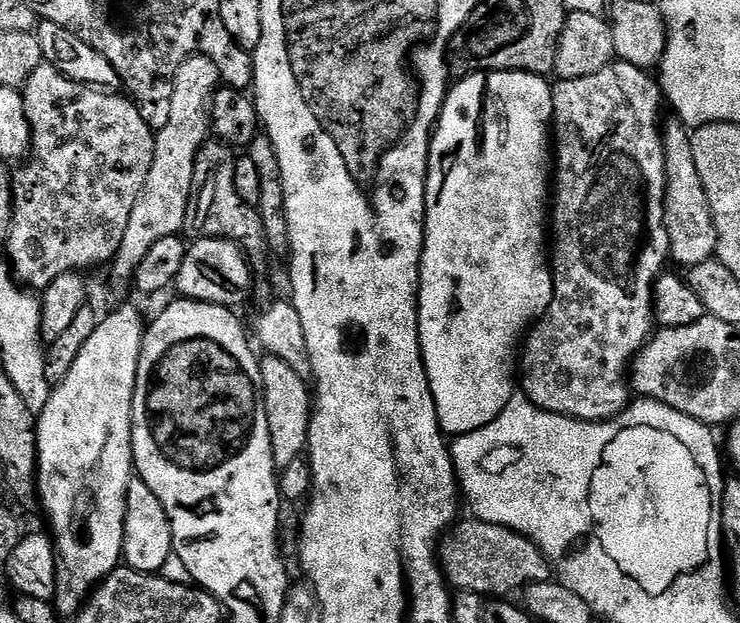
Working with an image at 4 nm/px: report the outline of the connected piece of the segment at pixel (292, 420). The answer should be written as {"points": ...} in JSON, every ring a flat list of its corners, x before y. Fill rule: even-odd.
{"points":[[264,354,259,357,259,362,266,422,270,422,270,446,274,450,274,462,277,466,283,466,294,462,294,458,305,455,314,411,314,396,309,381,300,377,301,369,290,366,290,362,281,356]]}

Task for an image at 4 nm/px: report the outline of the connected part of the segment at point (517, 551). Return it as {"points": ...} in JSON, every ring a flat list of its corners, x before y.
{"points":[[461,519,438,545,440,570,456,592,473,592,485,598,508,598,512,588,520,590,530,584,545,583,546,561,534,541,506,526,467,519]]}

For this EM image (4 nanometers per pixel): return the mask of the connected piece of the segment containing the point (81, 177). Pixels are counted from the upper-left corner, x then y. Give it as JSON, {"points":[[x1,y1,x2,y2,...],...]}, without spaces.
{"points":[[45,62,38,66,38,70,34,70,34,74,30,74,30,78,23,86,22,93,26,118,32,131,32,147,30,159,23,165,25,168,20,173,17,171,12,177,12,231,8,234,6,251,8,251,9,258,7,257,7,259,10,261,10,267,17,281,29,289,42,290,46,286,50,286,50,282,54,282,54,278,60,277,61,274,87,273,88,268,96,268,99,264,104,263,107,265,116,259,118,250,122,246,122,237,126,234,126,226,130,226,130,214,134,214,134,206,146,186,146,178,150,174,150,166,154,162,156,132,144,121,135,103,127,95,115,96,117,94,115,91,79,84]]}

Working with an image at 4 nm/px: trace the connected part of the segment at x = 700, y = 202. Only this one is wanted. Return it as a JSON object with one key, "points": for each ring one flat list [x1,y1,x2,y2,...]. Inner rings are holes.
{"points":[[679,119,665,123,662,128,664,137,664,165,666,166,666,194,664,195,664,221,670,234,670,256,677,260,684,270,698,266,702,262,716,256,718,234,714,226,714,218,710,210,710,202,706,198,706,190,702,186,702,178,698,178,698,165,694,163,694,150,689,129]]}

